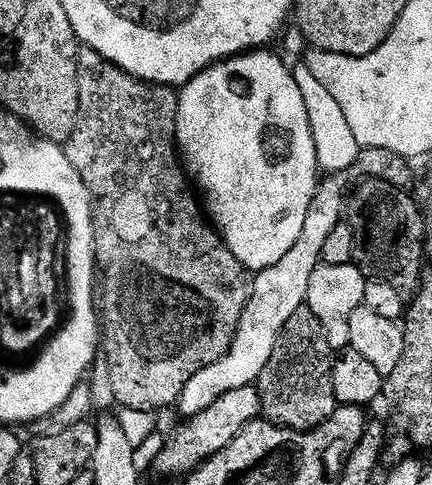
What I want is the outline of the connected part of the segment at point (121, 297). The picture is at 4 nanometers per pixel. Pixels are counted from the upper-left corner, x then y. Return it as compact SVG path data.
M83 46L78 53L78 92L80 93L78 124L70 140L64 144L64 150L72 169L76 169L76 173L80 173L90 194L90 205L94 208L94 261L96 271L102 274L102 283L100 279L100 347L107 357L108 368L111 369L117 406L128 410L161 413L160 411L165 407L173 408L177 404L188 381L192 381L192 377L196 377L196 373L200 373L200 369L220 361L220 357L224 357L230 352L230 346L242 320L242 314L254 292L254 280L246 266L240 261L236 261L232 249L228 249L222 236L218 234L212 226L211 220L204 214L203 208L192 190L191 180L180 162L176 133L179 92L172 87L159 87L143 83L142 80L129 75L127 71L121 71L117 65L109 63L103 55L87 46Z

